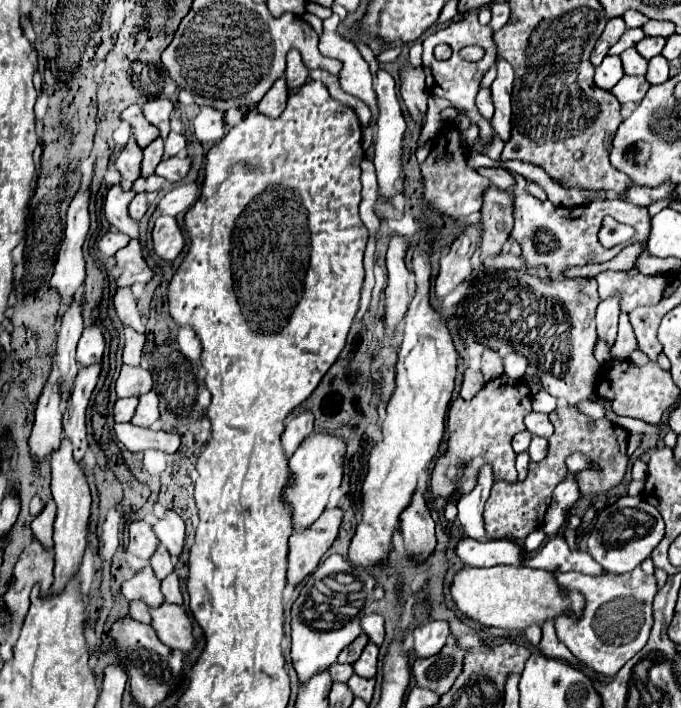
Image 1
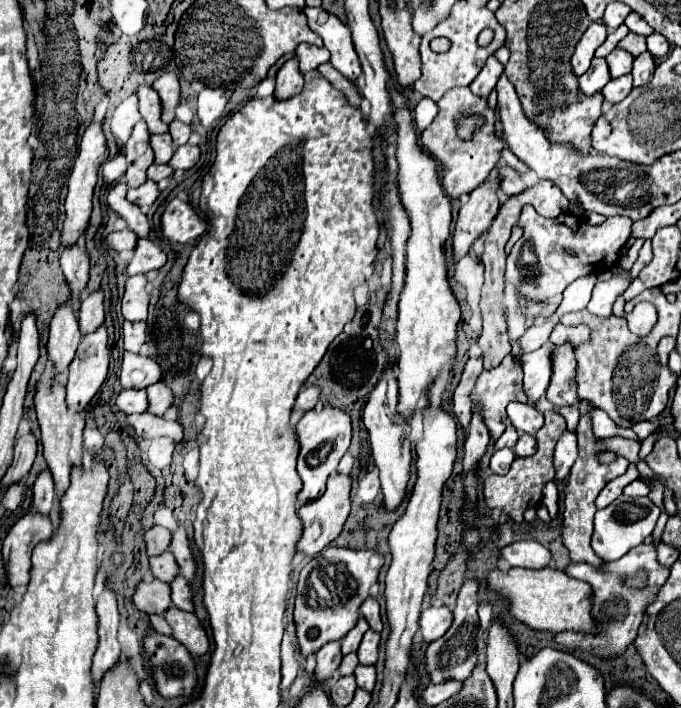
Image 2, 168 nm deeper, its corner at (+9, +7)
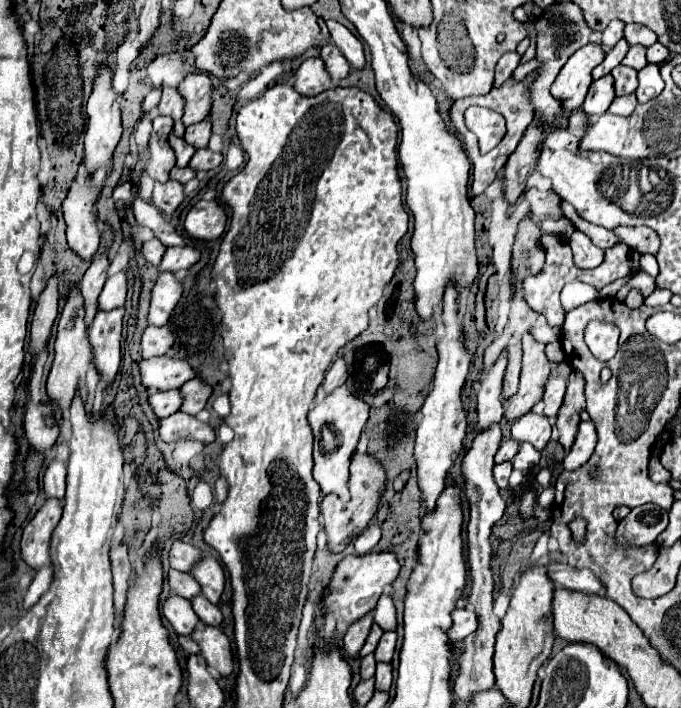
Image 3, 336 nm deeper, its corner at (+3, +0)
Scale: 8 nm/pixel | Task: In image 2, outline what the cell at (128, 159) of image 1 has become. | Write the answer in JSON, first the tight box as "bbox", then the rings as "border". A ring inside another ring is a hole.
{"bbox":[124,121,154,187],"border":[[[138,121],[132,129],[130,139],[124,145],[124,157],[128,161],[128,169],[124,173],[128,187],[138,187],[146,181],[146,169],[154,161],[154,153],[148,145],[148,131],[146,123]]]}

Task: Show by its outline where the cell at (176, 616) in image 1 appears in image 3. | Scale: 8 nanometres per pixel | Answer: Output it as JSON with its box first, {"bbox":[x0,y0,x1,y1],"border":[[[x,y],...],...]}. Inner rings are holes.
{"bbox":[192,622,234,676],"border":[[[202,622],[196,626],[192,640],[202,648],[202,656],[208,666],[214,666],[222,676],[230,676],[234,670],[234,656],[230,638],[214,626],[204,626]]]}

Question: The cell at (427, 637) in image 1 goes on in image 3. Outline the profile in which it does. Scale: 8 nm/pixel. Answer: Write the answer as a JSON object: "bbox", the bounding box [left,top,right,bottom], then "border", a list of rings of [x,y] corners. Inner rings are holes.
{"bbox":[448,608,478,642],"border":[[[460,608],[452,612],[452,628],[448,630],[450,642],[462,642],[466,636],[470,636],[472,632],[476,632],[478,628],[478,616],[472,608]]]}

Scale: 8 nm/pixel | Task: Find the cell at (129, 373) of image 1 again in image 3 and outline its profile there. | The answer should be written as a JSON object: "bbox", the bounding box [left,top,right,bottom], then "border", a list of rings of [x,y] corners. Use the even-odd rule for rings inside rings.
{"bbox":[140,356,196,392],"border":[[[170,356],[142,360],[140,374],[142,374],[142,384],[150,392],[174,390],[180,388],[184,382],[196,378],[196,370],[186,360]]]}

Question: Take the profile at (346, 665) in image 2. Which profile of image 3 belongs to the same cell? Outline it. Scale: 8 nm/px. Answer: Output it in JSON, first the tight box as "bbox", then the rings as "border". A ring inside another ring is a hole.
{"bbox":[360,654,376,678],"border":[[[368,654],[362,658],[360,674],[362,674],[362,678],[372,678],[374,672],[376,672],[376,660],[374,660],[374,654]]]}

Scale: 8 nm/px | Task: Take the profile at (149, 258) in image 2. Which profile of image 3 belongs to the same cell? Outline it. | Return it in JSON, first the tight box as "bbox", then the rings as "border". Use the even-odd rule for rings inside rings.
{"bbox":[158,246,200,272],"border":[[[182,246],[182,248],[168,248],[164,258],[162,258],[162,264],[158,266],[160,272],[166,272],[166,270],[188,270],[190,266],[194,266],[196,262],[200,260],[200,252],[192,246]]]}

